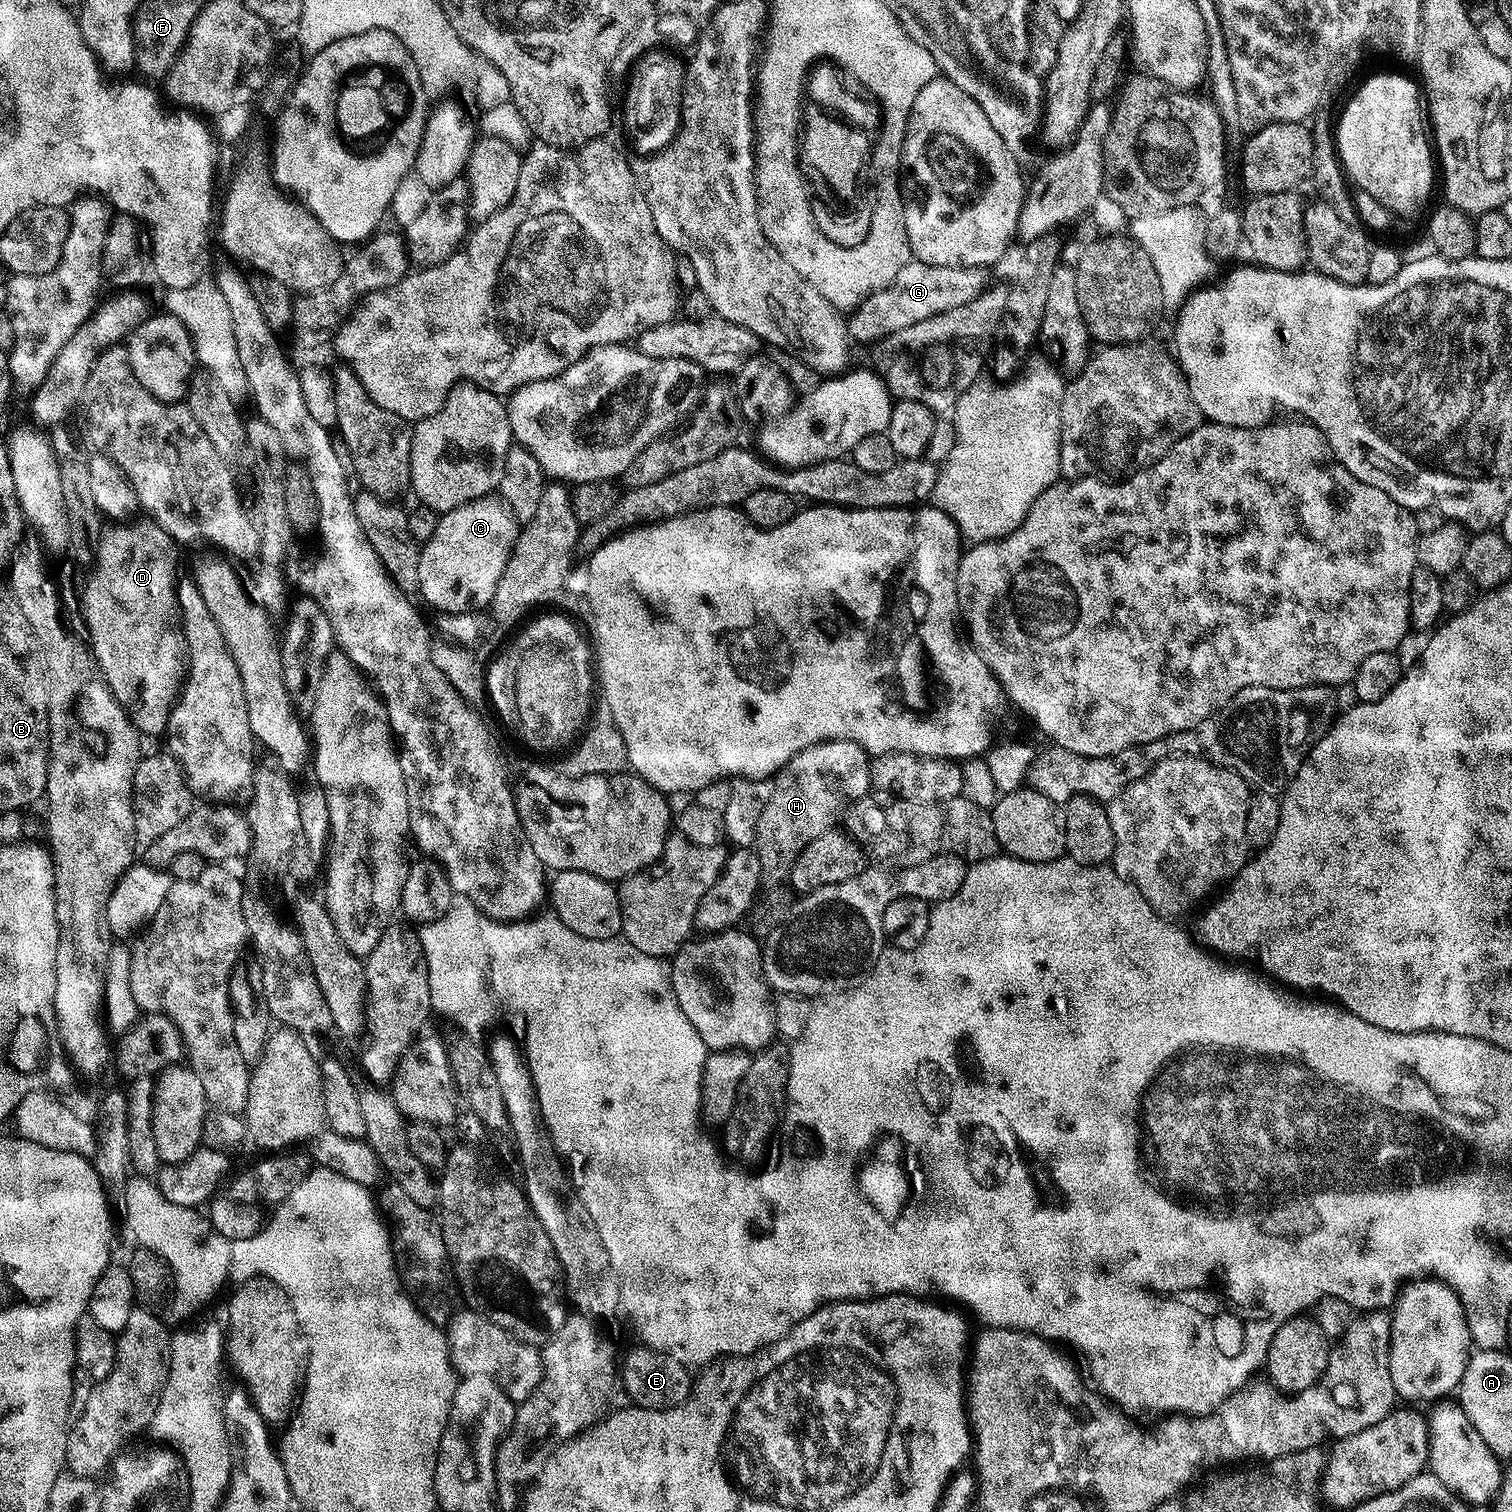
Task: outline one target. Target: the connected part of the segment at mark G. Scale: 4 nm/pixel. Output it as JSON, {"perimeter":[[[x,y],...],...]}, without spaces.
{"perimeter":[[[910,260],[883,290],[873,292],[865,297],[863,303],[857,304],[849,313],[846,320],[848,334],[855,343],[870,342],[870,344],[874,344],[879,342],[881,338],[890,335],[890,333],[894,333],[903,327],[912,326],[915,322],[920,322],[924,318],[964,306],[985,291],[988,284],[985,275],[987,273],[981,268],[929,266],[917,260]]]}

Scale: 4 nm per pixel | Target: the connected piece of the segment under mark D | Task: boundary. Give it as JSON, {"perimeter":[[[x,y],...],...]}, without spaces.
{"perimeter":[[[155,522],[136,524],[130,528],[112,528],[94,548],[92,573],[82,588],[84,624],[92,643],[92,656],[100,667],[99,675],[141,737],[156,736],[168,727],[168,715],[178,699],[186,675],[186,648],[178,627],[177,545]]]}

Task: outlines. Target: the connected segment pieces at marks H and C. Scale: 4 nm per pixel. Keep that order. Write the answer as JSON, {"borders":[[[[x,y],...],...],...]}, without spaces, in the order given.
{"borders":[[[[827,740],[821,744],[810,746],[802,750],[788,763],[786,768],[781,768],[771,781],[772,793],[766,802],[762,816],[758,819],[754,850],[758,854],[761,866],[761,877],[772,884],[787,877],[792,870],[792,863],[822,834],[826,834],[835,824],[836,815],[843,813],[850,802],[855,802],[869,795],[872,788],[872,766],[869,753],[864,751],[849,740]]],[[[495,495],[471,500],[443,513],[434,534],[420,548],[418,592],[440,614],[475,613],[489,607],[516,541],[518,522]]]]}

